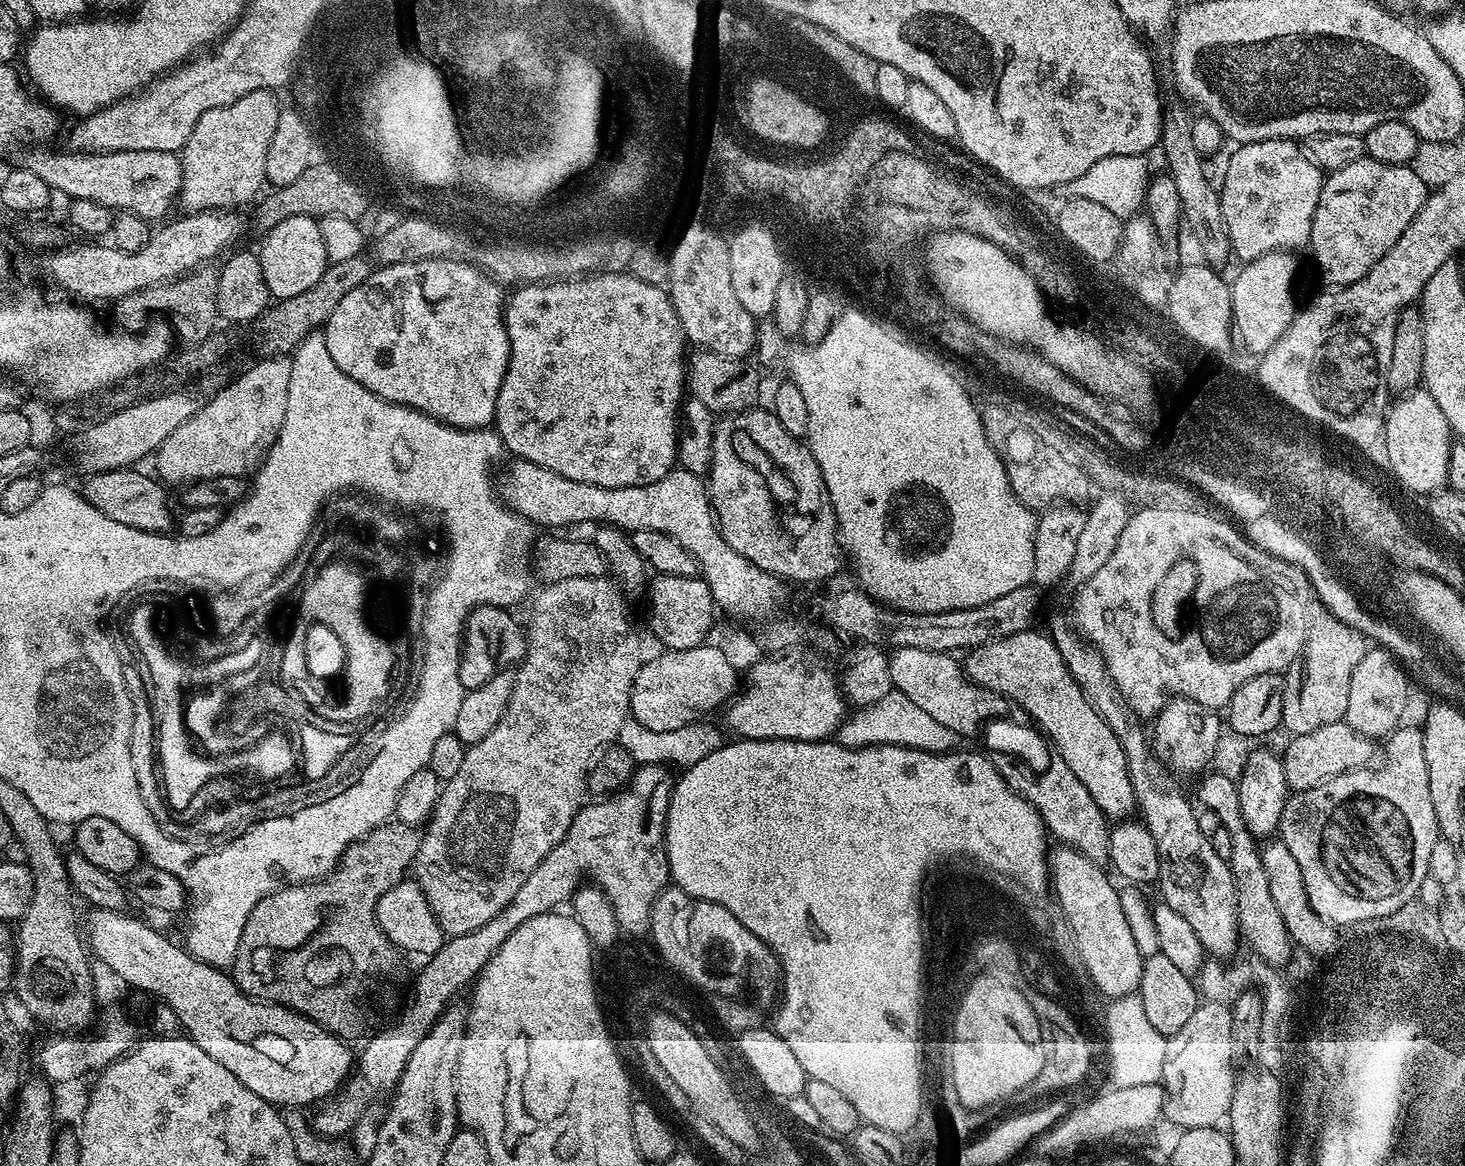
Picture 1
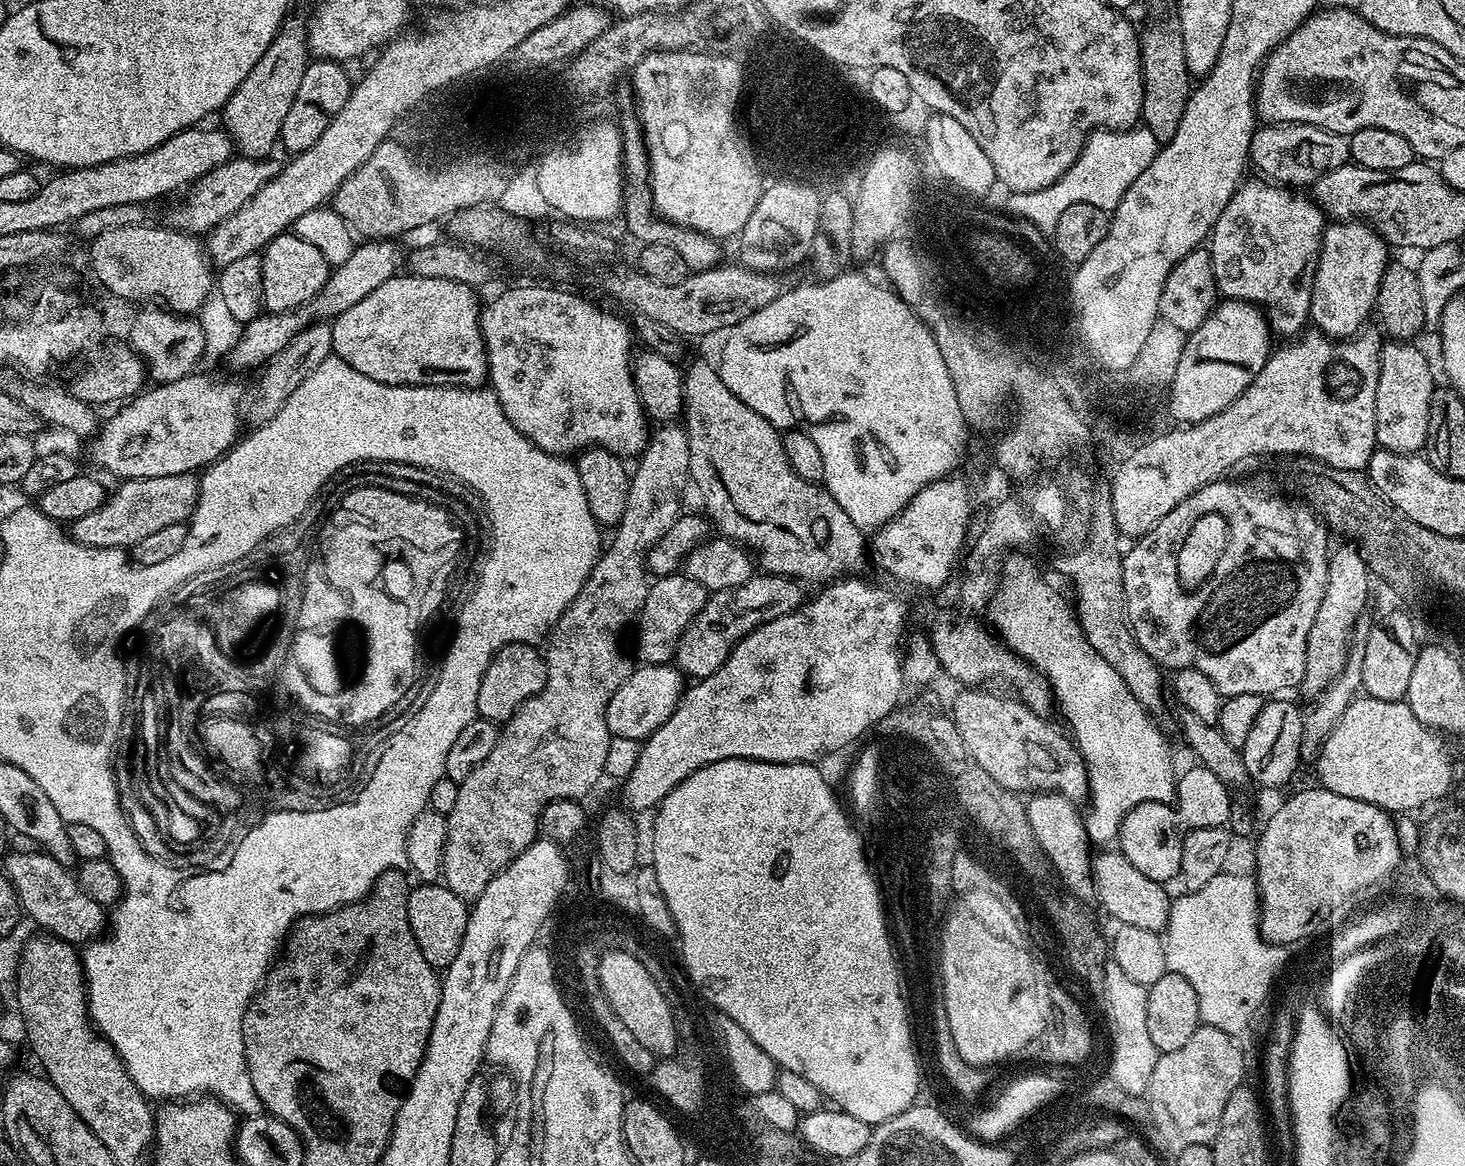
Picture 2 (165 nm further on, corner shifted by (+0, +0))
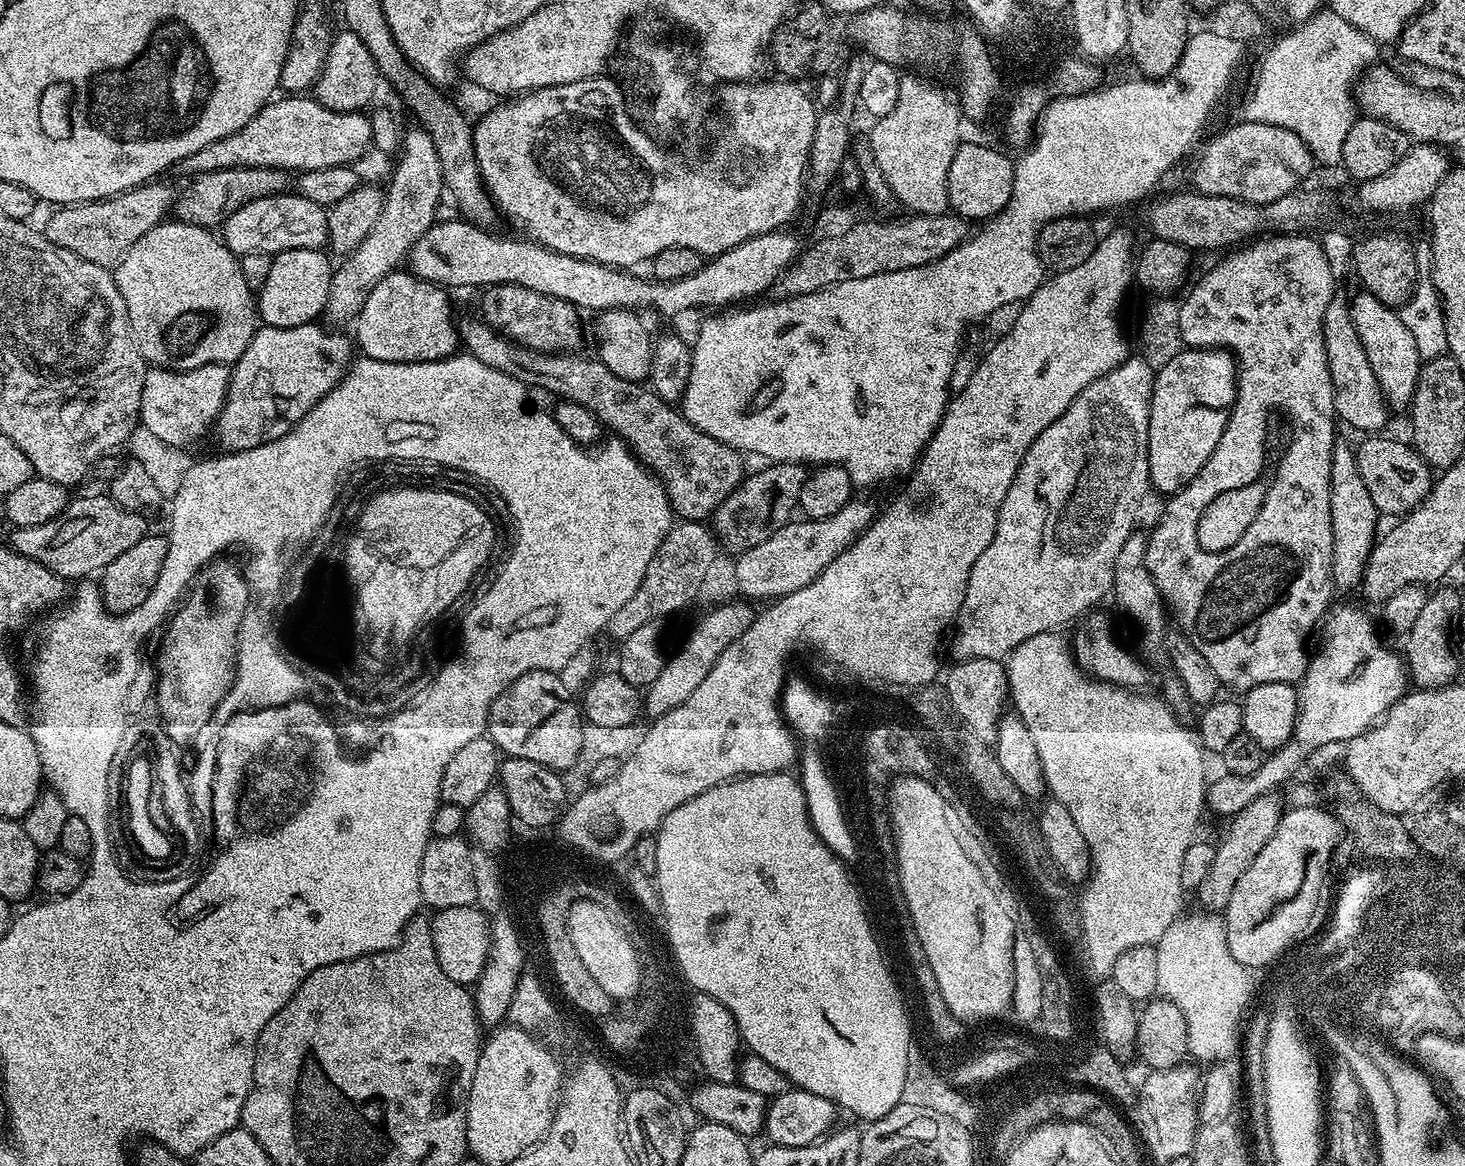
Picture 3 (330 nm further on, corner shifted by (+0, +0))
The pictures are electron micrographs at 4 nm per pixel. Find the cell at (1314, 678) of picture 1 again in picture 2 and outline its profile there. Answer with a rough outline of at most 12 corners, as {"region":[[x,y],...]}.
{"region":[[1351,543],[1326,560],[1301,693],[1342,674],[1370,573]]}

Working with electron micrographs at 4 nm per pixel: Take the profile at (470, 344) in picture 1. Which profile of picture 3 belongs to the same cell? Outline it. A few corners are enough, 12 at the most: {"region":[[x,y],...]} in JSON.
{"region":[[389,272],[354,321],[378,362],[434,362],[458,348],[449,293]]}

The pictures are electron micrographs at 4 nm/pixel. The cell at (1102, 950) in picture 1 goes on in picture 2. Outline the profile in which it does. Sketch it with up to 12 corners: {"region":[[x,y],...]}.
{"region":[[1058,792],[1027,797],[1030,836],[1059,883],[1093,895],[1084,816]]}

